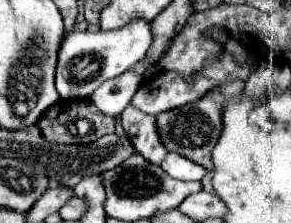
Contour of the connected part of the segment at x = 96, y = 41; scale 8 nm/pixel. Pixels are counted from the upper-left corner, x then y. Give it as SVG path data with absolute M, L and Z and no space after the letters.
M131 19L123 29L113 29L113 31L67 33L61 43L59 65L57 65L57 75L55 75L55 87L61 99L89 97L103 81L125 73L137 61L141 61L147 55L151 41L153 41L151 23L143 19Z

